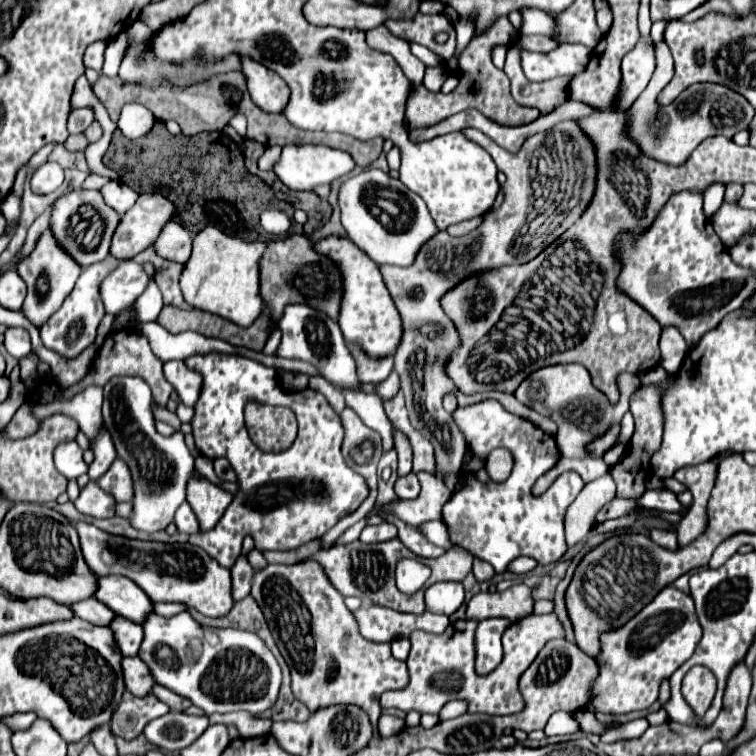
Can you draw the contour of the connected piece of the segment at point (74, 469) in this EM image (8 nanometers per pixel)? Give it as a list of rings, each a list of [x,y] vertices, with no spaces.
[[[64,441],[54,449],[54,463],[68,479],[76,479],[88,471],[88,465],[82,461],[82,449],[76,441]]]

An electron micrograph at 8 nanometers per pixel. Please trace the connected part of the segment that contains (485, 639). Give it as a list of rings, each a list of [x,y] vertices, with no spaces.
[[[484,619],[478,623],[475,632],[475,670],[485,675],[500,665],[502,661],[502,643],[500,637],[510,625],[508,619]]]

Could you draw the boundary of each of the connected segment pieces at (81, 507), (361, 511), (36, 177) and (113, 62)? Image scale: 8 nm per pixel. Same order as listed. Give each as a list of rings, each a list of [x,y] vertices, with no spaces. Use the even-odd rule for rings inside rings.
[[[90,481],[86,487],[80,489],[80,495],[74,501],[74,505],[80,513],[98,517],[98,519],[114,517],[114,509],[116,509],[116,503],[112,503],[112,497],[106,491],[102,491],[94,481]]]
[[[370,490],[370,493],[366,500],[361,504],[361,506],[351,513],[350,515],[346,515],[343,517],[328,531],[328,533],[324,533],[322,537],[320,537],[320,549],[330,549],[330,547],[334,547],[334,543],[336,543],[336,539],[348,529],[361,519],[363,519],[374,507],[377,498],[377,490]]]
[[[44,163],[38,167],[30,179],[30,187],[38,195],[46,195],[56,191],[64,181],[64,171],[58,163]]]
[[[124,31],[122,35],[116,35],[116,39],[112,39],[112,43],[108,45],[108,49],[104,53],[102,73],[118,75],[118,69],[120,69],[120,63],[124,59],[126,49],[128,49],[128,31]]]

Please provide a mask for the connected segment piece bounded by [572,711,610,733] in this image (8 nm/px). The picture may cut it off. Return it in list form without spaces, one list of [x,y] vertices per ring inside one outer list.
[[[576,711],[576,713],[572,713],[572,717],[580,723],[580,729],[586,733],[604,733],[606,729],[610,729],[610,727],[598,723],[594,713],[590,713],[590,711]]]

